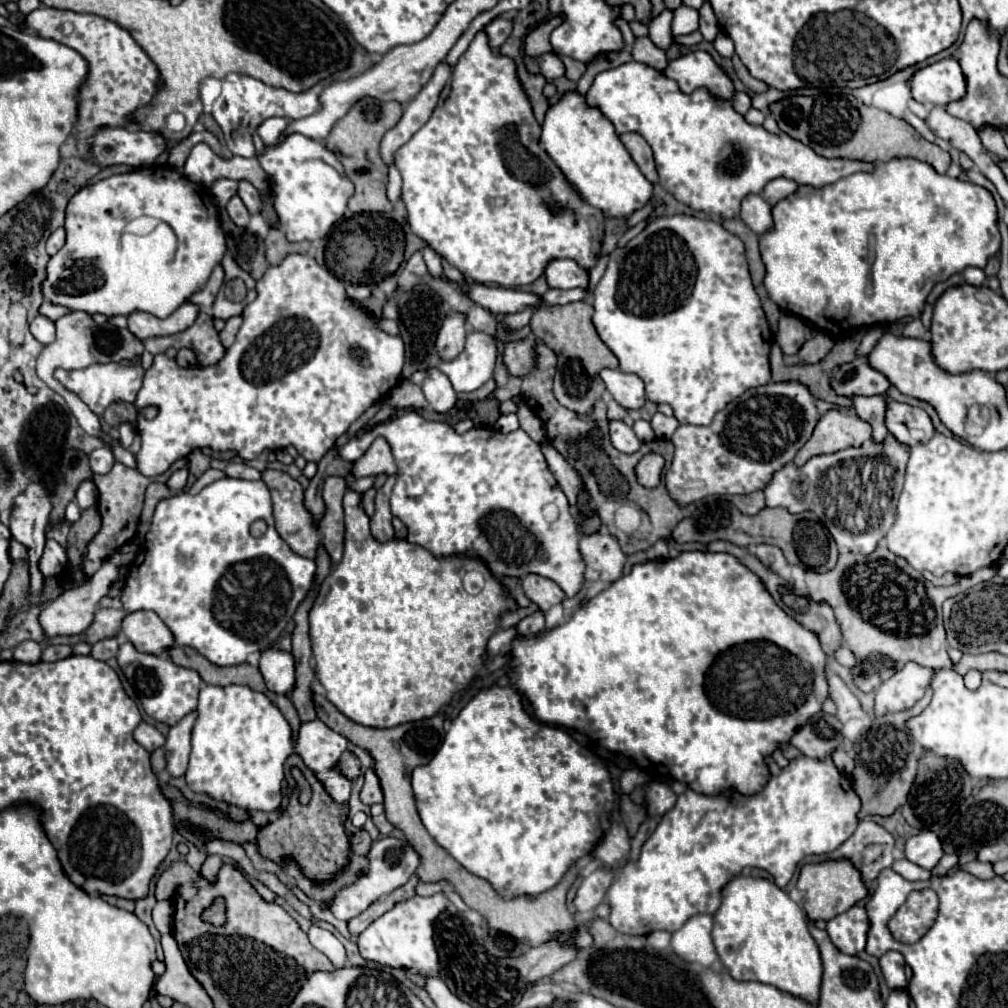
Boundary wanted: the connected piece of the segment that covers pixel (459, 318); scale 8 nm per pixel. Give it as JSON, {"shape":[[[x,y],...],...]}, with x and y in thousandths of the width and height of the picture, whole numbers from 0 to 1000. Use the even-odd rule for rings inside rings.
{"shape":[[[452,311],[448,314],[442,314],[435,336],[433,336],[433,348],[435,354],[440,354],[440,358],[448,358],[448,354],[452,354],[452,350],[456,350],[456,346],[460,346],[460,338],[462,338],[462,324],[460,324],[460,313]]]}

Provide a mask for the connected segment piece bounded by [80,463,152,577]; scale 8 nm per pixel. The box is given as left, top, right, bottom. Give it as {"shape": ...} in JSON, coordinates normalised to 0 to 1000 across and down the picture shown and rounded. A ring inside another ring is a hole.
{"shape":[[[113,459],[111,467],[105,471],[93,471],[91,477],[99,489],[97,505],[101,511],[101,523],[95,529],[95,533],[87,537],[87,549],[79,561],[87,572],[93,570],[93,566],[101,561],[101,557],[105,557],[113,547],[117,547],[123,539],[127,539],[135,531],[135,523],[139,517],[139,507],[143,499],[143,487],[151,479],[151,475],[143,473],[139,467],[129,465],[121,459]]]}

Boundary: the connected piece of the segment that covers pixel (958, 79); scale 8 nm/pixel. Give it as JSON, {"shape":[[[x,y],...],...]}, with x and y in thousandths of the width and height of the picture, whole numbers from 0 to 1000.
{"shape":[[[940,57],[911,68],[903,76],[903,92],[911,102],[925,104],[940,104],[956,96],[958,80],[950,61]]]}

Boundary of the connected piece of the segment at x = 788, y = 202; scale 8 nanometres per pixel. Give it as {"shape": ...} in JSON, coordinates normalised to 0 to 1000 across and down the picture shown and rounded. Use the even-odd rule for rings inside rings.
{"shape":[[[885,158],[881,162],[867,162],[865,172],[845,172],[841,176],[835,176],[829,182],[817,184],[813,188],[796,184],[792,189],[778,199],[772,199],[766,205],[766,217],[768,217],[768,227],[760,229],[754,233],[754,253],[760,265],[760,275],[758,283],[764,293],[764,297],[780,311],[792,313],[806,320],[808,324],[815,326],[815,311],[817,311],[817,328],[833,338],[843,334],[845,330],[863,324],[863,322],[877,322],[891,318],[895,314],[913,314],[917,307],[917,299],[927,285],[929,279],[938,279],[944,271],[952,271],[958,265],[978,265],[978,257],[986,253],[992,247],[992,231],[990,231],[990,211],[984,193],[966,182],[952,180],[952,178],[942,178],[940,174],[931,174],[921,162],[915,162],[911,158]]]}

